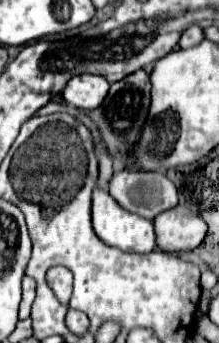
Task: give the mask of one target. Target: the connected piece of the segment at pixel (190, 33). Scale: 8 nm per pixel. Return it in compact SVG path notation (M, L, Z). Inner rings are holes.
M191 26L187 28L181 38L179 38L179 48L189 48L189 46L195 46L203 40L203 30L199 26Z

